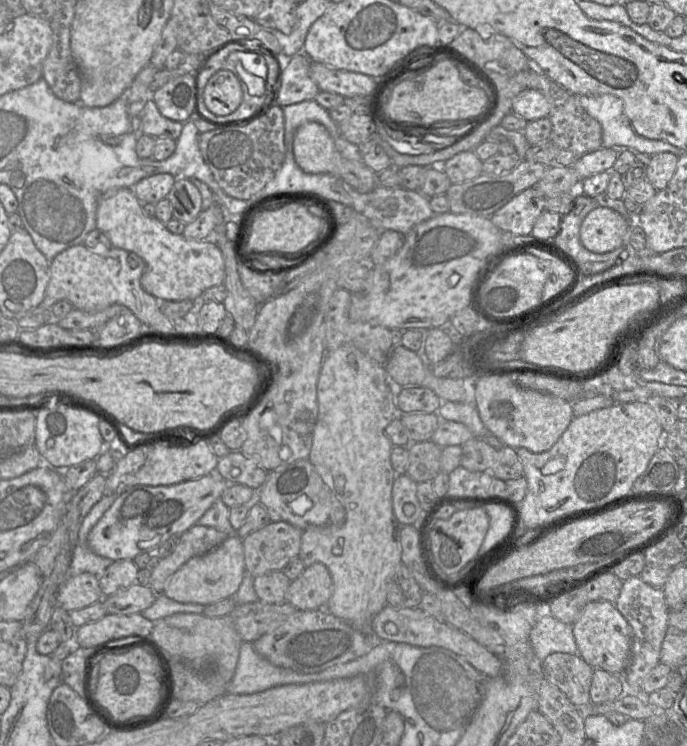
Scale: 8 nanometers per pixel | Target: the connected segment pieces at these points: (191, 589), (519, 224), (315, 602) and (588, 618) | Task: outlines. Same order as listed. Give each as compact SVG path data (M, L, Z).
M236 532L215 549L191 558L167 581L163 594L180 603L210 605L226 598L233 598L245 574L243 538Z
M530 187L513 197L490 219L501 231L530 235L537 218L546 211L545 197L536 187Z
M316 562L291 581L286 602L298 610L317 610L326 606L332 593L333 581L329 570L324 564Z
M595 601L588 603L572 624L578 654L594 669L620 675L626 668L632 644L632 628L614 603Z

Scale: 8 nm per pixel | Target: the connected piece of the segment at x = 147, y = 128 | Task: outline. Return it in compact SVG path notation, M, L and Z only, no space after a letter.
M153 99L146 102L139 117L141 133L154 138L166 137L177 140L183 129L183 123L162 116Z

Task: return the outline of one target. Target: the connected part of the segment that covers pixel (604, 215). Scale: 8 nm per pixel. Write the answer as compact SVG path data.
M599 206L590 211L580 226L580 241L589 251L597 254L620 247L630 223L617 211Z

